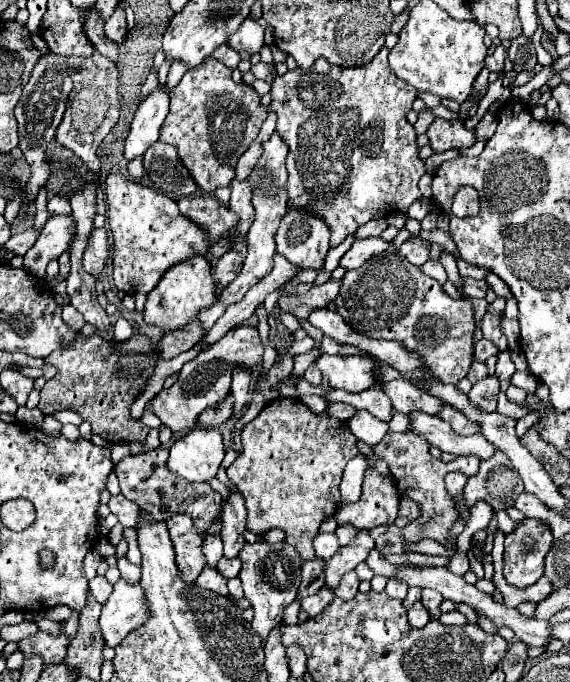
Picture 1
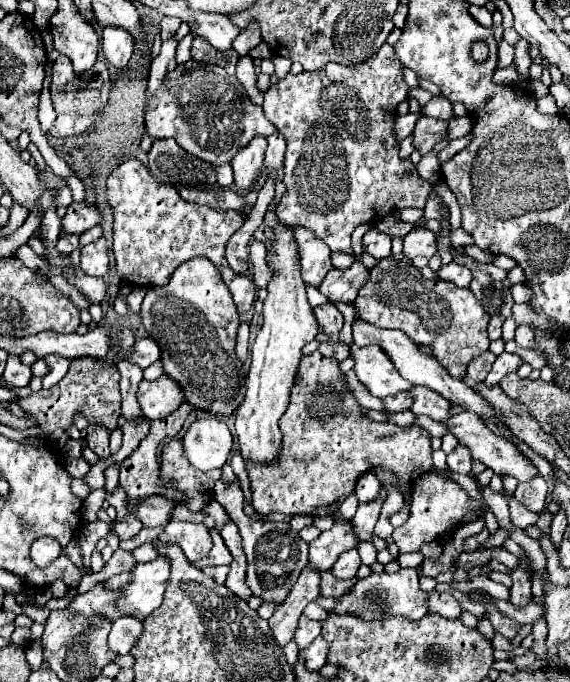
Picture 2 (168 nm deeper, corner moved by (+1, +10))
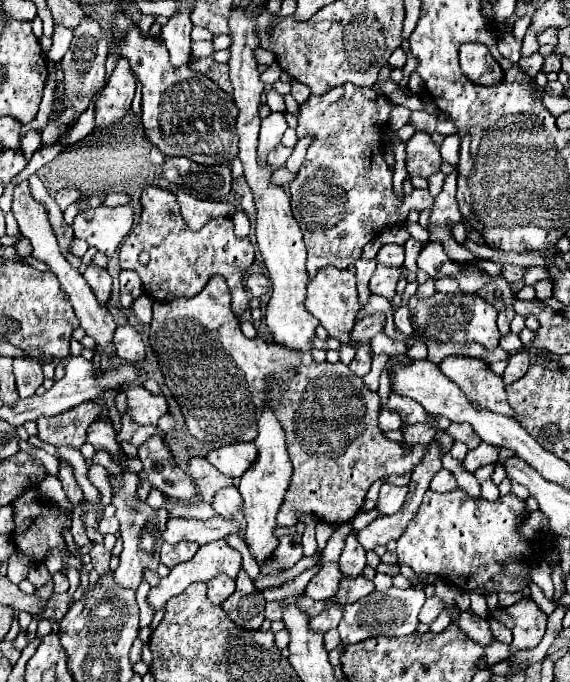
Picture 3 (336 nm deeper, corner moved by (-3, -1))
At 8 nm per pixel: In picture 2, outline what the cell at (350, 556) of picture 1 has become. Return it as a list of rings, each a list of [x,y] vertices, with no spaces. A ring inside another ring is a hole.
[[[382,487],[382,497],[378,497],[378,501],[368,501],[368,503],[358,505],[352,525],[354,525],[354,531],[360,537],[360,541],[372,541],[372,531],[374,531],[374,525],[380,517],[382,503],[384,503],[386,495],[388,495],[388,491],[386,491],[386,487]]]

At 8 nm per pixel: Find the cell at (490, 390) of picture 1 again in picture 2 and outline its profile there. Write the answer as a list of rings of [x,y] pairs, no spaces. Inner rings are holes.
[[[506,351],[500,353],[496,357],[496,361],[494,361],[494,365],[492,365],[492,371],[486,377],[486,385],[496,385],[504,375],[516,371],[522,363],[524,361],[518,355],[514,355],[514,353],[506,353]]]

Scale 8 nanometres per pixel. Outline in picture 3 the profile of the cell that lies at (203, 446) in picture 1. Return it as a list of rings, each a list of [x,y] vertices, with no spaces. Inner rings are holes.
[[[236,442],[222,448],[212,448],[206,454],[206,460],[222,474],[230,478],[240,478],[246,468],[250,468],[250,460],[254,460],[256,448],[252,442]]]

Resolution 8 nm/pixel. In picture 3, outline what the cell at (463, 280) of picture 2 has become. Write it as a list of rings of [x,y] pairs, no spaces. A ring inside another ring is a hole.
[[[438,278],[438,280],[436,280],[436,292],[444,292],[444,294],[460,292],[458,280],[454,280],[454,278]]]

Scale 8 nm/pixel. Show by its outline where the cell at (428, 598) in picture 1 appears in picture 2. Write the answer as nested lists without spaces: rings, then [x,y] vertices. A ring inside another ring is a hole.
[[[438,591],[430,593],[430,611],[440,613],[442,617],[450,617],[450,619],[460,619],[462,615],[460,603],[450,593],[438,593]]]

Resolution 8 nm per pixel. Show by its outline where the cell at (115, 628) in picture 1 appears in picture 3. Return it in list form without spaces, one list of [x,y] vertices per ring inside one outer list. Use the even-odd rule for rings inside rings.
[[[216,540],[216,542],[208,542],[204,546],[200,546],[200,550],[196,552],[194,560],[188,560],[188,562],[182,562],[182,564],[176,564],[170,574],[166,578],[160,578],[158,586],[152,586],[150,588],[150,594],[148,594],[148,604],[154,612],[162,610],[164,604],[172,598],[172,596],[178,596],[182,594],[192,582],[206,582],[206,580],[212,580],[216,574],[228,574],[230,578],[236,578],[238,570],[242,566],[242,556],[238,550],[230,548],[224,540]]]

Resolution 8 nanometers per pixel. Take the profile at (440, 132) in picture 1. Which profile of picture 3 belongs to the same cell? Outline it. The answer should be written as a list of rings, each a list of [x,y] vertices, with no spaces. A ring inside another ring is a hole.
[[[416,132],[406,144],[406,168],[412,176],[428,178],[438,172],[442,164],[440,146],[428,132]]]

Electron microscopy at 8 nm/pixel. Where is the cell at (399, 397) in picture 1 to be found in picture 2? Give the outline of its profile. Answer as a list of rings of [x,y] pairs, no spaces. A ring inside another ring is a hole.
[[[404,391],[404,393],[396,393],[396,395],[390,395],[390,397],[384,397],[382,403],[384,403],[384,409],[386,409],[388,413],[398,413],[398,411],[410,409],[412,397],[410,397],[410,393]]]

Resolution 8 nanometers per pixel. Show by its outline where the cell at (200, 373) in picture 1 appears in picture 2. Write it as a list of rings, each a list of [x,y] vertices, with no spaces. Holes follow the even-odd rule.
[[[166,375],[156,381],[142,379],[138,385],[138,403],[144,411],[144,417],[148,417],[150,421],[162,419],[168,413],[176,411],[180,403],[184,403],[184,393],[180,385]]]

